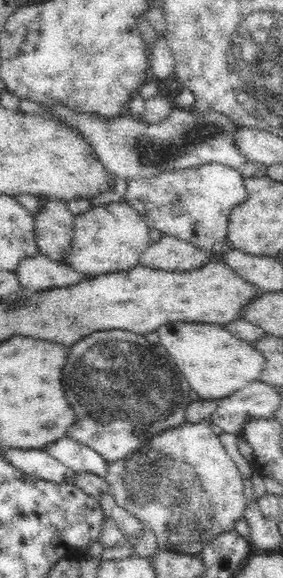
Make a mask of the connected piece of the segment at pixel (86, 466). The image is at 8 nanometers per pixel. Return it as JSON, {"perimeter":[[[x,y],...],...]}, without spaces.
{"perimeter":[[[63,438],[44,449],[67,467],[77,472],[91,472],[106,477],[109,461],[105,461],[95,450],[80,445],[73,439]]]}

